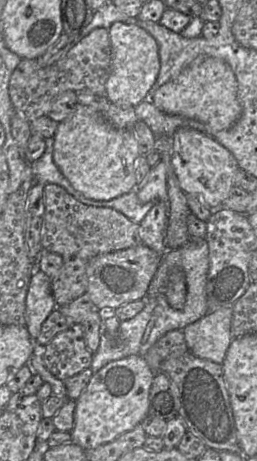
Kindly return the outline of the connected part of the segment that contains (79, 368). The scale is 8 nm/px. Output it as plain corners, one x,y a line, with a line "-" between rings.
74,323
58,333
45,348
45,366
62,381
90,368
94,355
86,345
81,323

